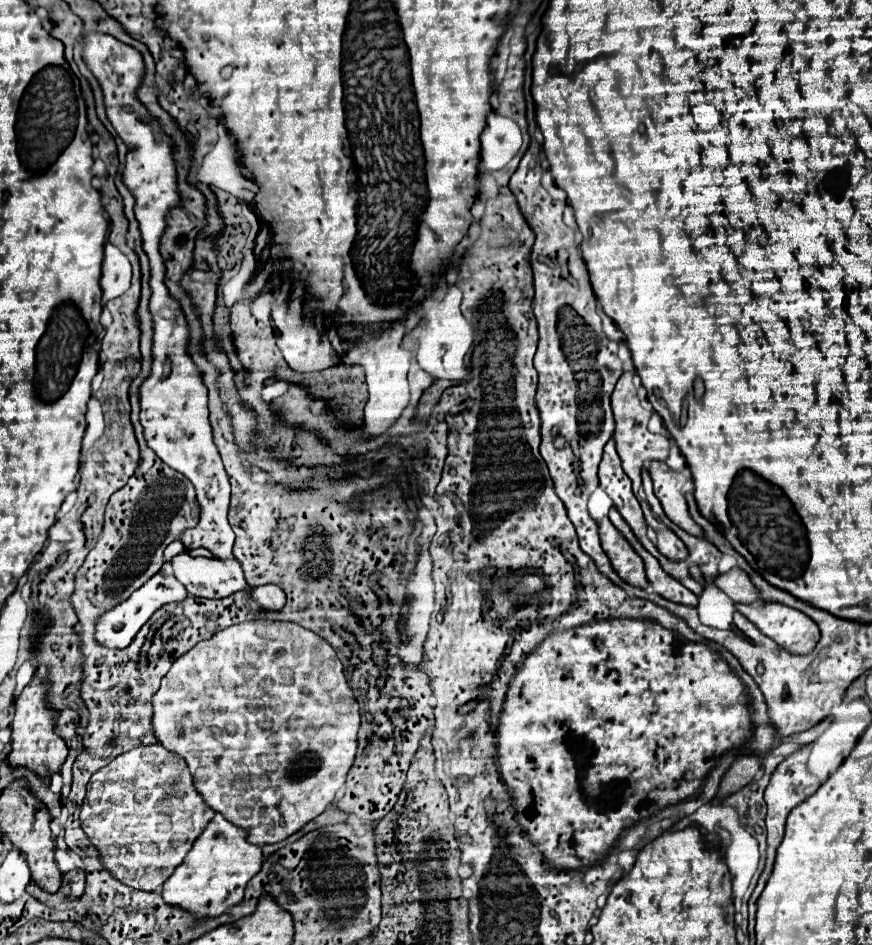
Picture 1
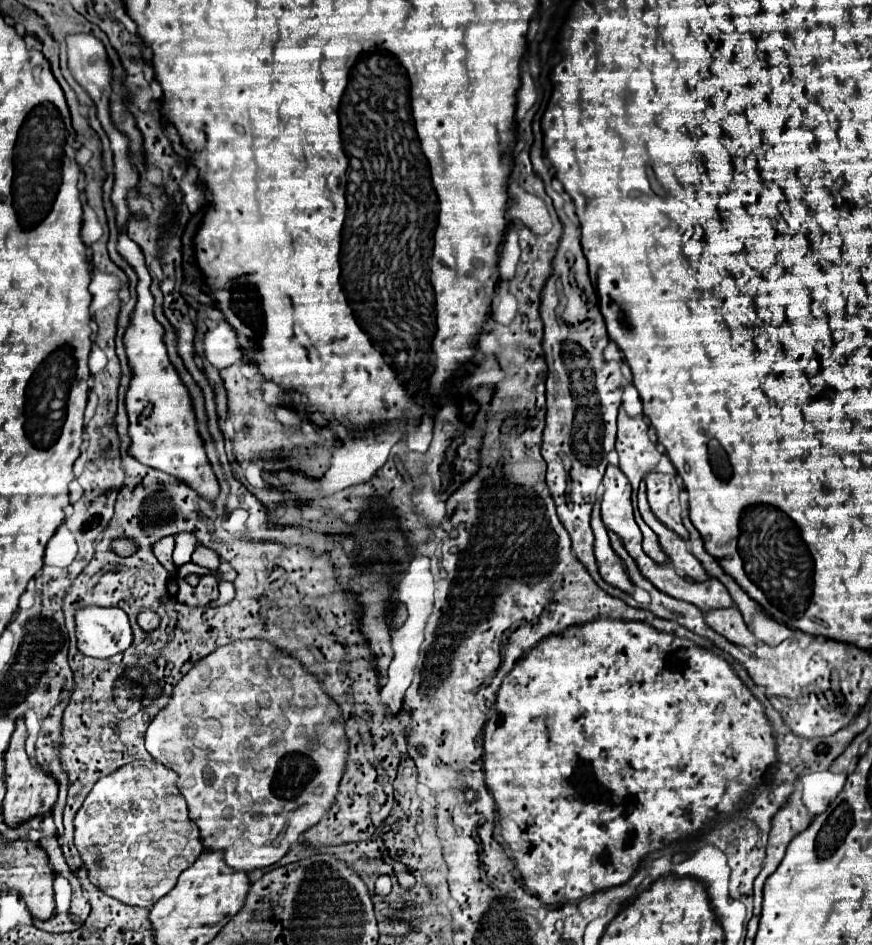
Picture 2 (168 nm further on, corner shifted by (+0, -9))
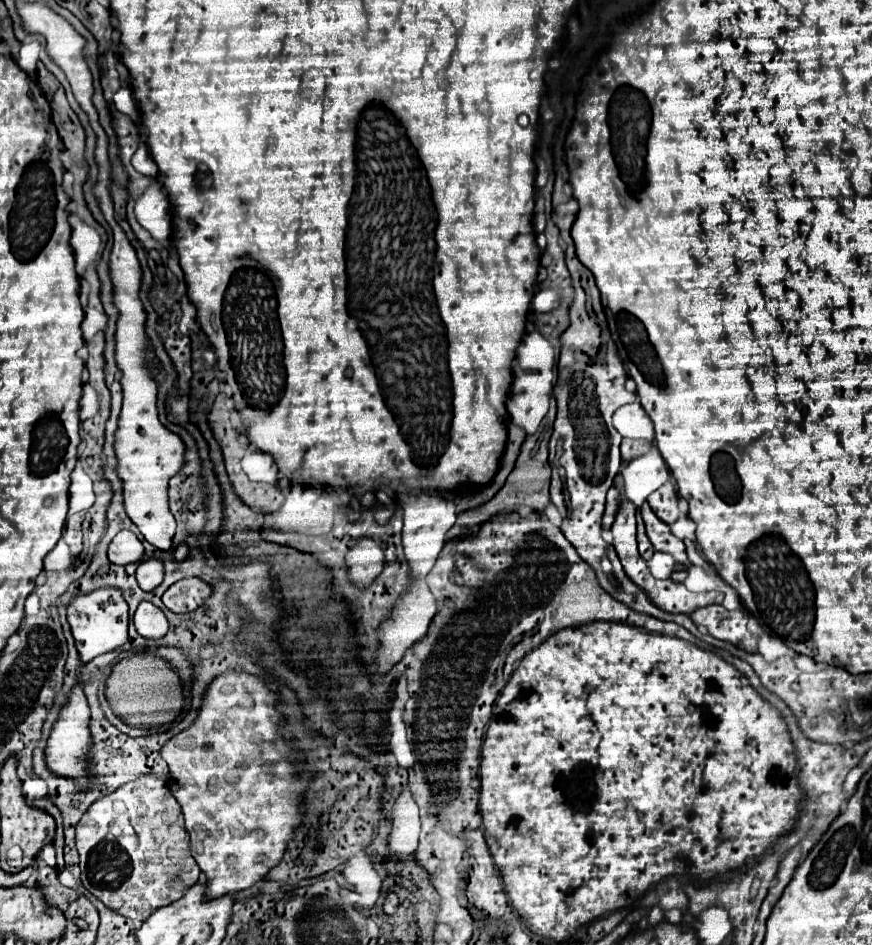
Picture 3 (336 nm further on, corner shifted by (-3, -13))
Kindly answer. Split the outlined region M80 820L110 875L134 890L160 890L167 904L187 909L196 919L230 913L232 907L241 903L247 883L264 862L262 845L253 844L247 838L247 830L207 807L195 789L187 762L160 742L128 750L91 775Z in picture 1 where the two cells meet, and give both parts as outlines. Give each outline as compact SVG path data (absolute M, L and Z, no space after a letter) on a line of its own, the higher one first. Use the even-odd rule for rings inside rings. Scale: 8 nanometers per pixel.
M157 742L128 750L91 775L80 820L90 843L99 851L106 871L127 887L152 892L161 890L215 813L196 791L187 762Z
M219 812L215 813L183 862L163 884L162 899L167 904L187 909L196 919L230 913L232 907L241 903L247 883L261 870L264 862L262 845L253 844L247 835L247 830L236 827Z

